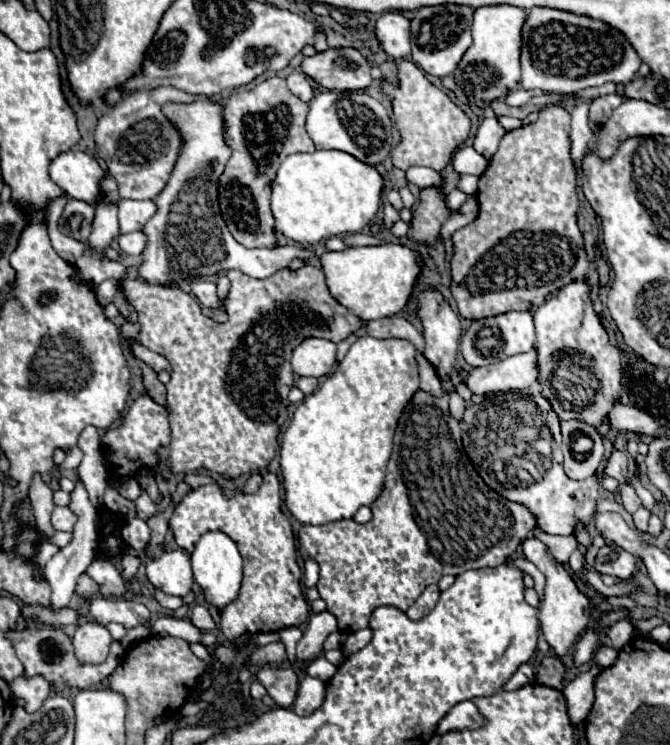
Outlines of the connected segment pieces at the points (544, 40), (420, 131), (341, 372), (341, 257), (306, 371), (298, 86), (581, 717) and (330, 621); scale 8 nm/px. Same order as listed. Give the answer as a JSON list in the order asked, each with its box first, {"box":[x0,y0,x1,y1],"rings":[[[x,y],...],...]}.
[{"box":[521,7,639,93],"rings":[[[533,7],[527,13],[527,23],[523,27],[521,69],[523,89],[573,93],[607,81],[619,85],[629,83],[639,71],[639,59],[623,35],[613,27],[607,27],[607,23],[571,15],[567,11]]]},{"box":[379,59,471,173],"rings":[[[403,59],[397,65],[395,79],[397,81],[387,81],[387,79],[379,81],[381,91],[391,99],[395,127],[401,135],[399,145],[391,151],[393,165],[397,169],[409,169],[411,165],[423,165],[423,167],[429,167],[441,173],[453,159],[453,153],[467,141],[469,131],[471,131],[471,119],[461,107],[457,107],[447,97],[443,89],[427,81],[425,73],[413,61]]]},{"box":[281,335,419,525],"rings":[[[365,335],[351,345],[337,371],[329,375],[313,395],[297,405],[293,421],[281,441],[281,469],[285,505],[299,523],[325,525],[353,519],[361,505],[371,505],[379,497],[399,415],[417,389],[419,373],[415,347],[403,339],[375,339]]]},{"box":[319,243,421,321],"rings":[[[401,243],[327,251],[319,257],[319,261],[331,297],[363,321],[383,319],[403,311],[421,269],[421,257]]]},{"box":[291,337,337,377],"rings":[[[307,337],[293,349],[291,365],[293,371],[303,377],[325,377],[335,367],[335,351],[337,345],[329,339]]]},{"box":[287,73,313,103],"rings":[[[291,73],[289,77],[287,77],[287,87],[289,87],[289,91],[293,93],[293,95],[297,95],[301,101],[305,101],[305,103],[309,103],[311,101],[311,97],[313,97],[313,89],[311,89],[311,85],[309,85],[309,81],[307,81],[307,75],[303,75],[303,73]]]},{"box":[563,665,601,725],"rings":[[[591,665],[587,673],[579,673],[573,681],[569,681],[563,689],[563,695],[567,699],[567,709],[569,709],[569,717],[575,725],[583,723],[593,707],[595,701],[595,691],[593,691],[593,681],[595,675],[601,671],[599,665]]]},{"box":[297,611,337,663],"rings":[[[329,611],[311,615],[309,625],[307,625],[301,641],[297,643],[297,661],[309,663],[311,659],[319,657],[323,653],[323,641],[333,631],[337,631],[337,619]]]}]

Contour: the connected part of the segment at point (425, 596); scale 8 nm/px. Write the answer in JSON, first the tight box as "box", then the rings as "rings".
{"box":[407,585,439,621],"rings":[[[429,585],[423,593],[421,593],[421,597],[407,609],[407,617],[411,619],[411,621],[419,621],[419,619],[423,619],[429,611],[433,611],[433,607],[437,605],[437,599],[439,599],[439,587],[437,585]]]}

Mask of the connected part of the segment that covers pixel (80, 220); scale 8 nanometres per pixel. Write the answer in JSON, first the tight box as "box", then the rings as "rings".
{"box":[59,199,95,241],"rings":[[[71,199],[67,207],[61,213],[59,219],[59,231],[75,241],[87,241],[87,235],[91,233],[91,219],[95,215],[95,209],[89,203]]]}

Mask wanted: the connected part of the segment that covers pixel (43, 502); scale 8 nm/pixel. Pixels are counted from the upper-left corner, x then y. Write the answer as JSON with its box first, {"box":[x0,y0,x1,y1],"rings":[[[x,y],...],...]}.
{"box":[29,475,55,535],"rings":[[[33,475],[33,481],[31,481],[31,487],[29,487],[29,499],[31,499],[31,505],[35,507],[35,519],[37,519],[37,529],[45,531],[47,535],[53,535],[55,529],[51,527],[49,523],[49,517],[51,511],[53,511],[53,501],[51,501],[51,487],[45,485],[45,481],[41,479],[41,475]]]}

